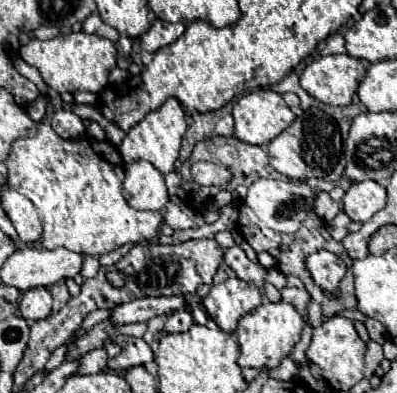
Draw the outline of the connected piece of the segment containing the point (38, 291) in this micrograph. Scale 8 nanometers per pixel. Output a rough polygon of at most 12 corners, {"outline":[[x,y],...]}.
{"outline":[[49,289],[25,291],[19,309],[25,319],[51,313]]}

